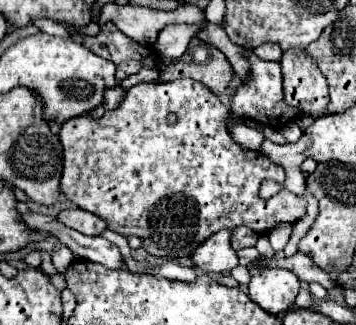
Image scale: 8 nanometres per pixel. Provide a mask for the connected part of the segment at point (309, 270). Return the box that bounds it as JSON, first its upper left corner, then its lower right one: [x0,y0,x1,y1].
[255,252,339,290]

